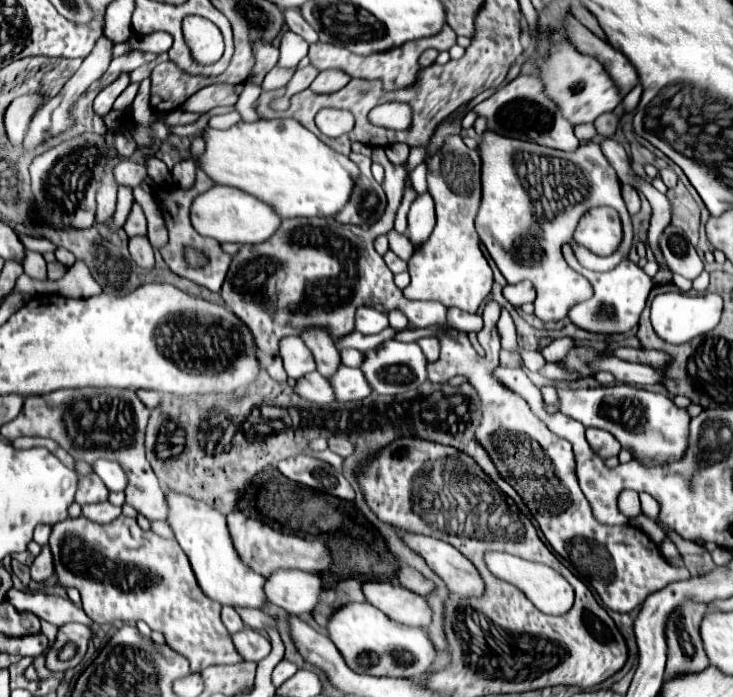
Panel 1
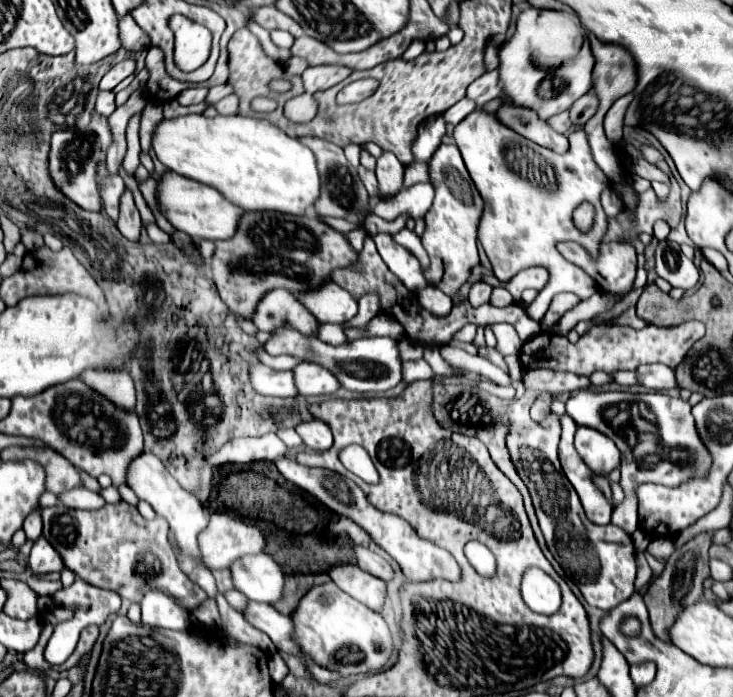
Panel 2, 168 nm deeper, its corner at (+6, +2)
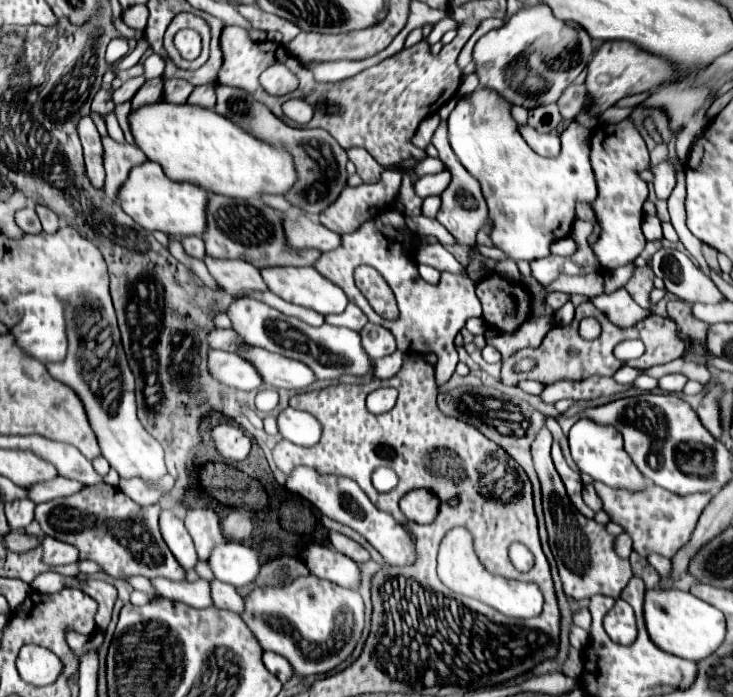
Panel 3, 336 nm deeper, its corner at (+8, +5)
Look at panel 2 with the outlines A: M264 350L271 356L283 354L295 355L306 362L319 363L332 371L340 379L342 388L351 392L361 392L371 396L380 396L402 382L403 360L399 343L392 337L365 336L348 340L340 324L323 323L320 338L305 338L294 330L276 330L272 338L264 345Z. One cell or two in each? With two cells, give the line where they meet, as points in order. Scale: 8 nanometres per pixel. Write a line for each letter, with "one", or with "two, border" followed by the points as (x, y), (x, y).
A: two, border (319, 338), (328, 344), (334, 345), (348, 340)

